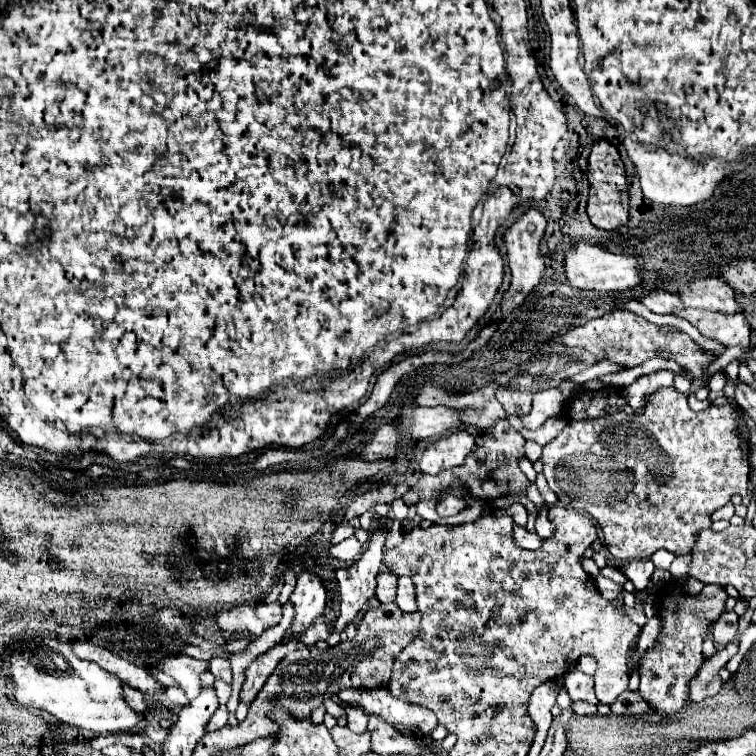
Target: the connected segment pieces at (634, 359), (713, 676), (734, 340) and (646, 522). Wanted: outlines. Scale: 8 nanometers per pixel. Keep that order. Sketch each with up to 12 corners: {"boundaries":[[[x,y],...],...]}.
{"boundaries":[[[614,311],[564,335],[566,347],[636,367],[672,359],[694,377],[714,361],[686,333]],[[738,635],[708,659],[690,689],[690,701],[720,691],[718,671],[738,653]],[[684,309],[704,337],[724,347],[750,347],[750,325],[742,313],[724,315]],[[738,407],[570,419],[550,489],[622,561],[748,495]]]}

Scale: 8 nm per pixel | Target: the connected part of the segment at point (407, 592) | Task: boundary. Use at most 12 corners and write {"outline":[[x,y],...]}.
{"outline":[[400,577],[396,605],[416,611],[416,591],[410,577]]}

